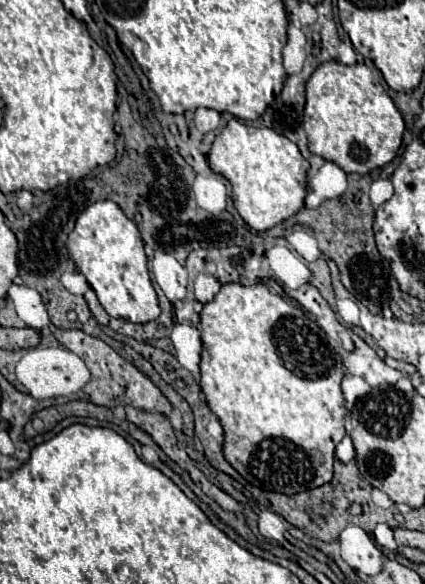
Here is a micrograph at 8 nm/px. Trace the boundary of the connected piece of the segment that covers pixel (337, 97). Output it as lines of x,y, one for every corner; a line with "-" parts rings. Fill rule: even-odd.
322,63
305,86
306,104
302,127
308,135
308,149
314,155
342,165
346,173
366,175
370,169
390,163
404,133
404,119
394,101
364,63
342,65

